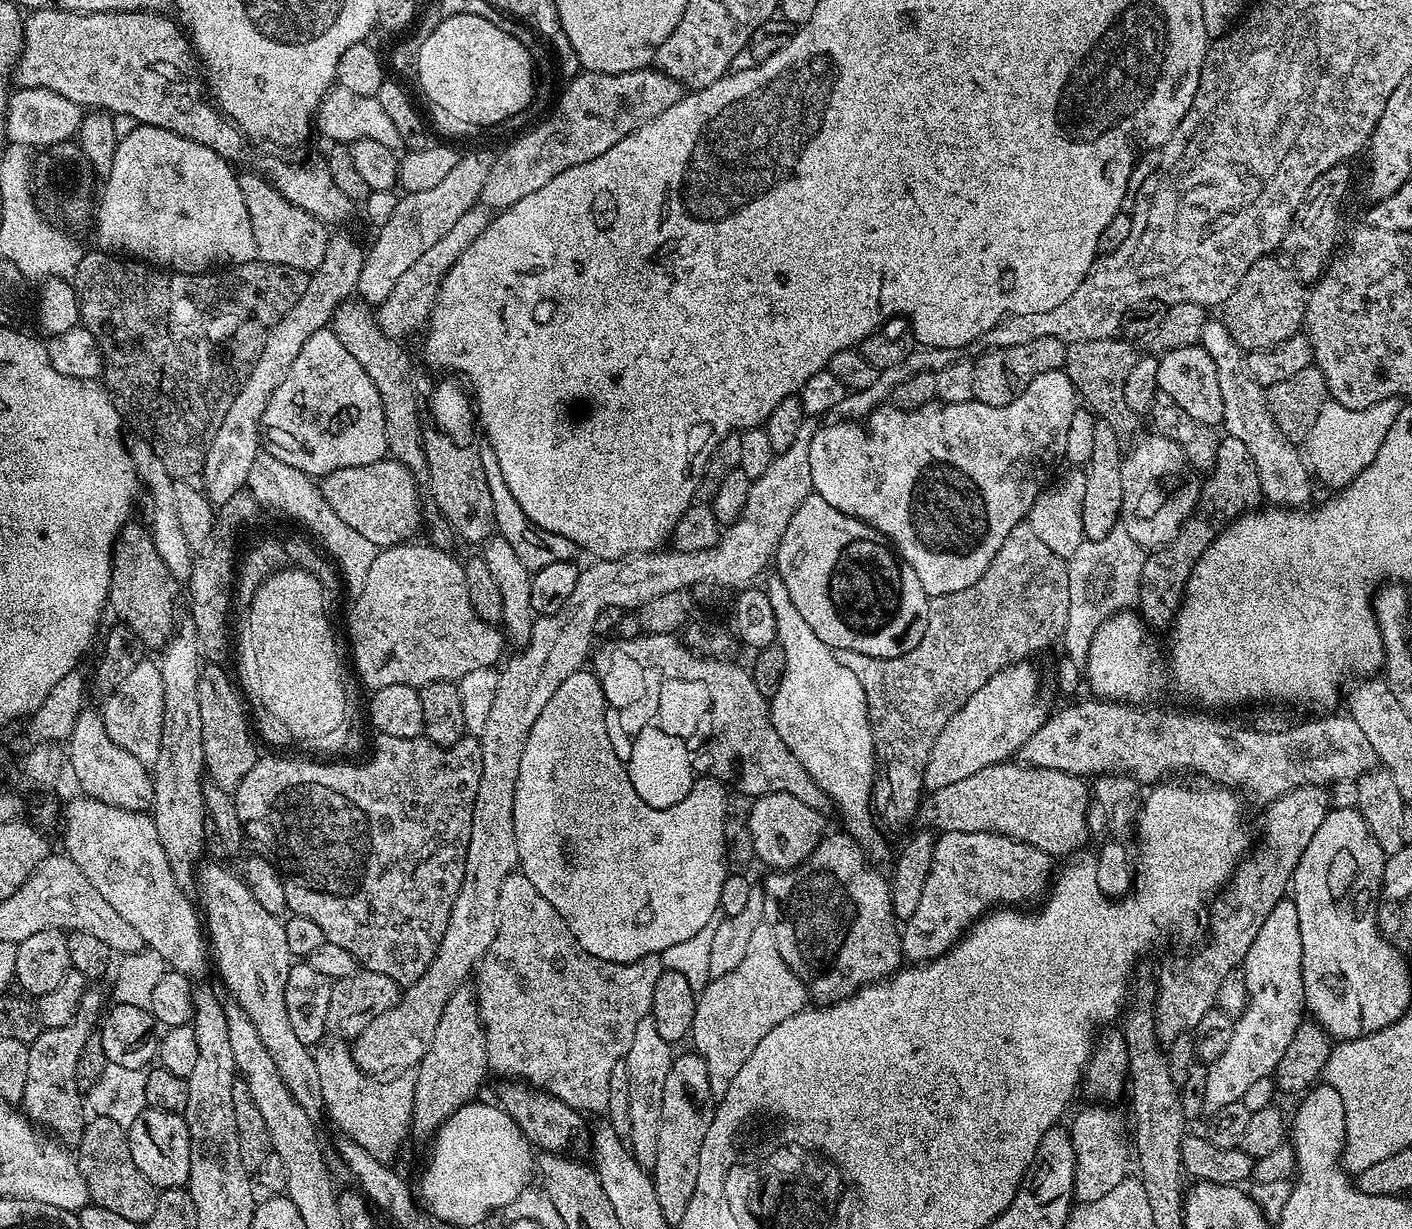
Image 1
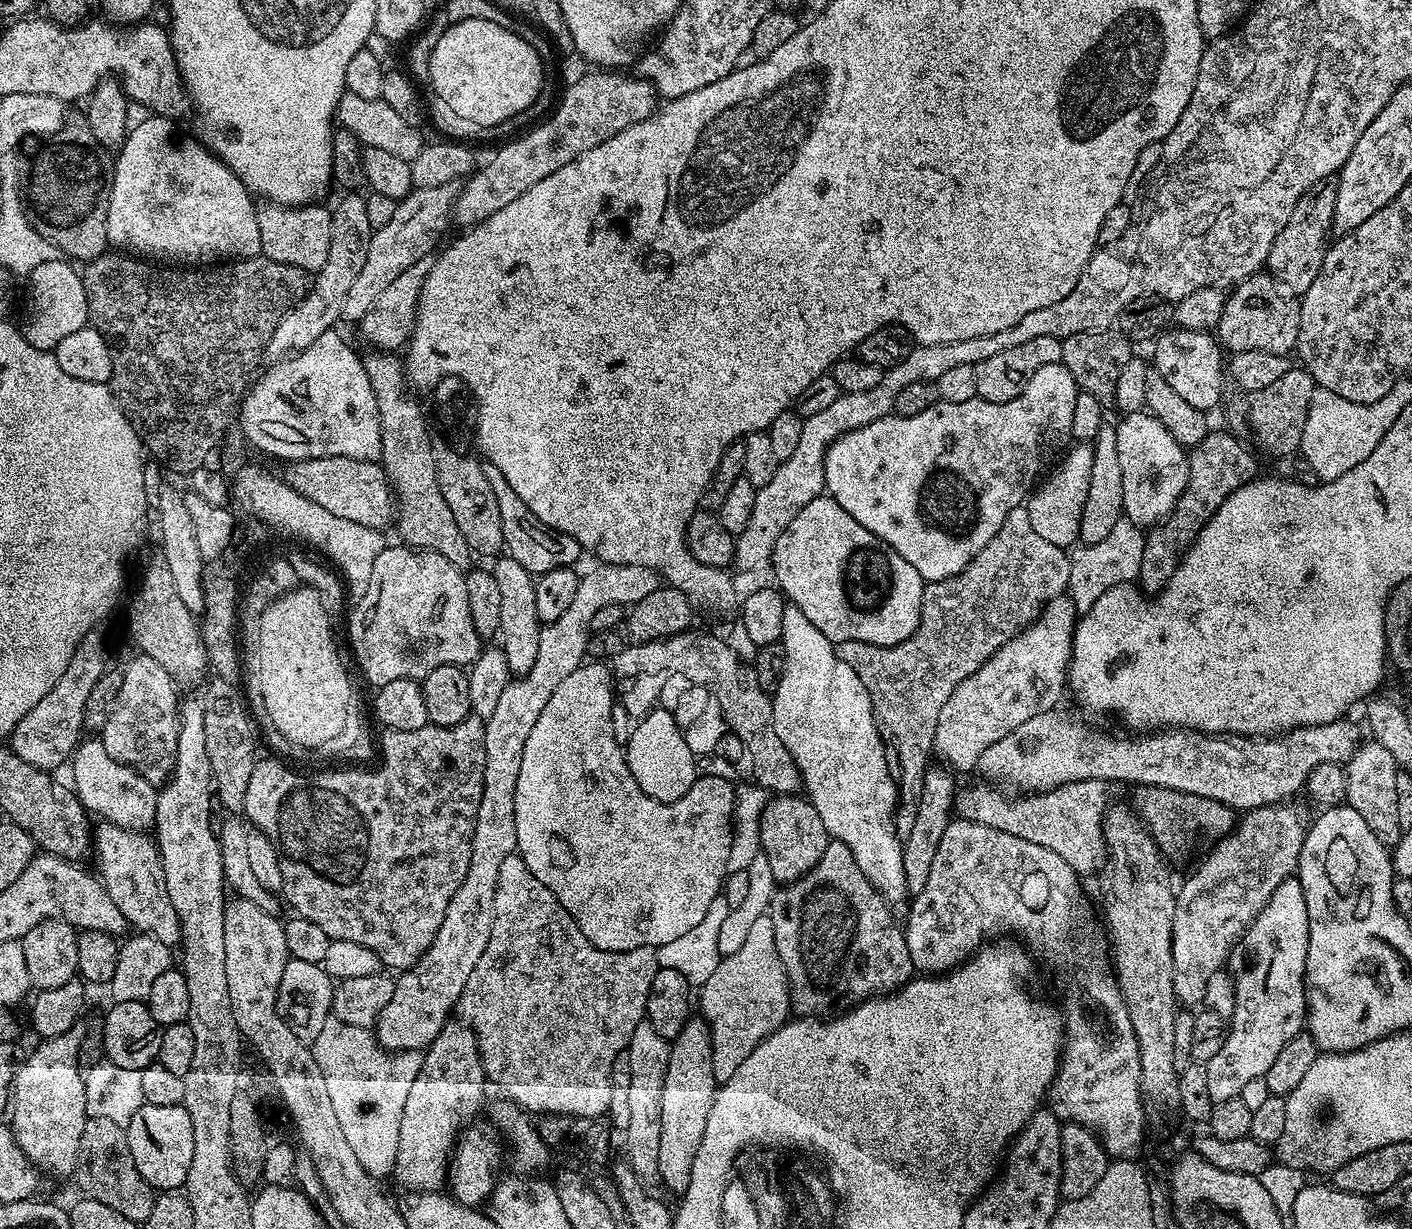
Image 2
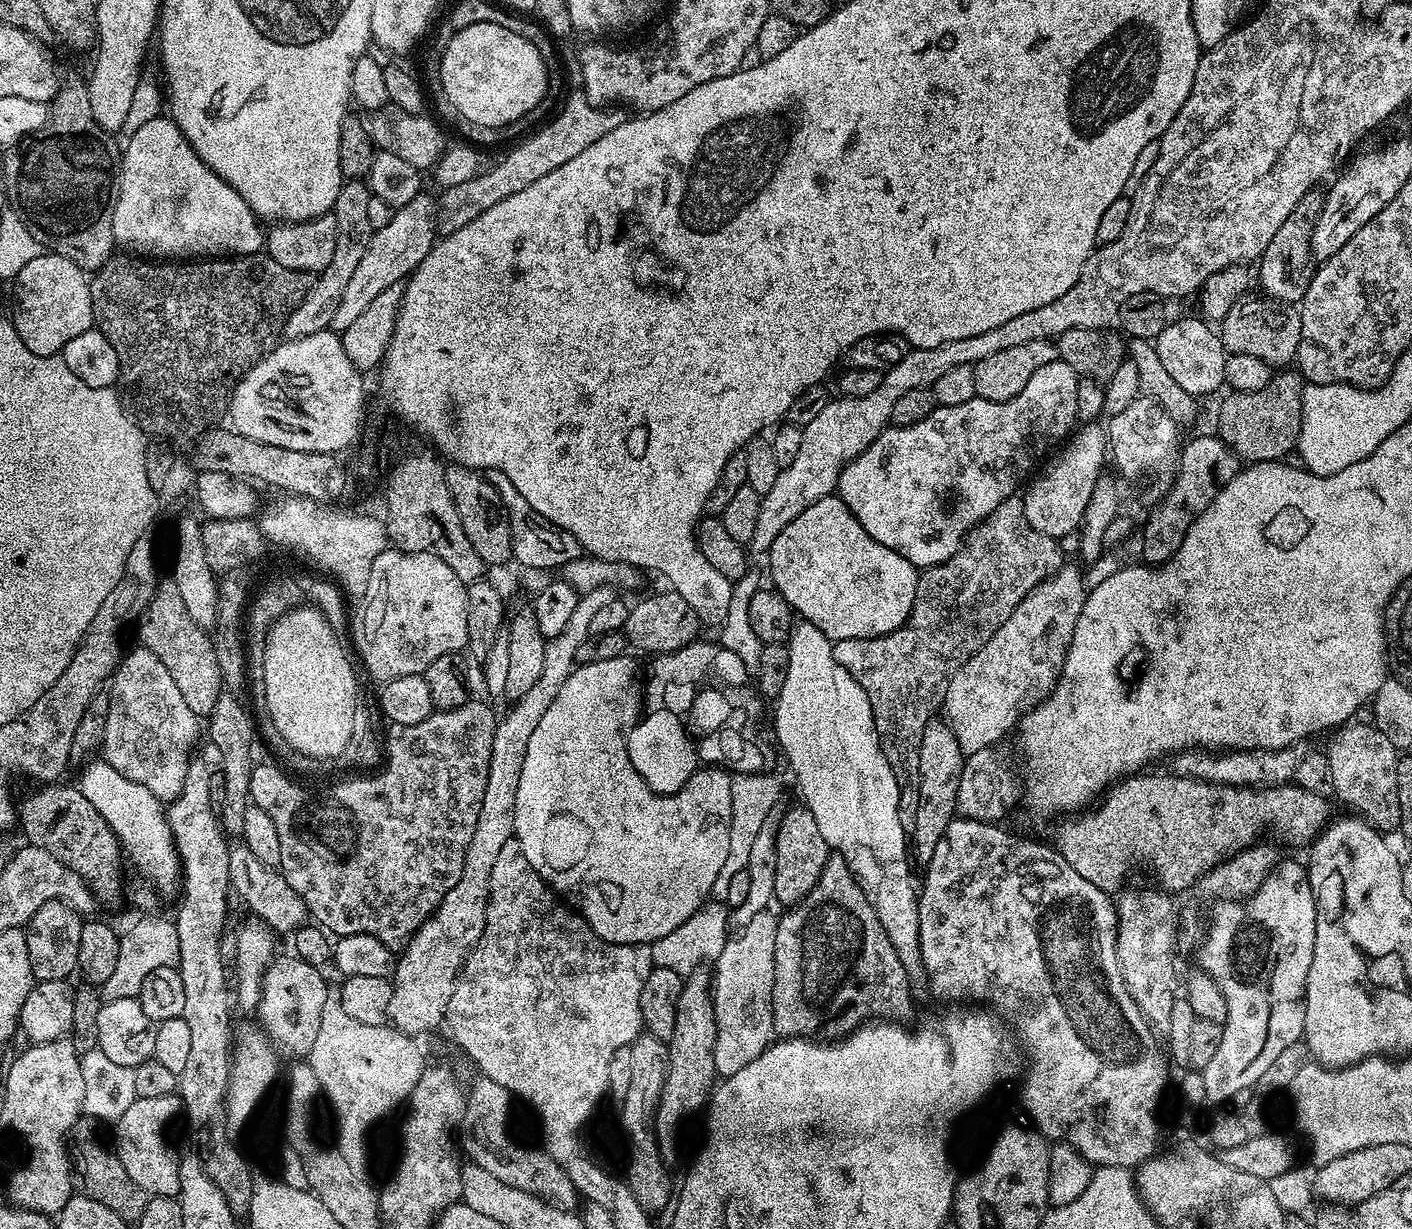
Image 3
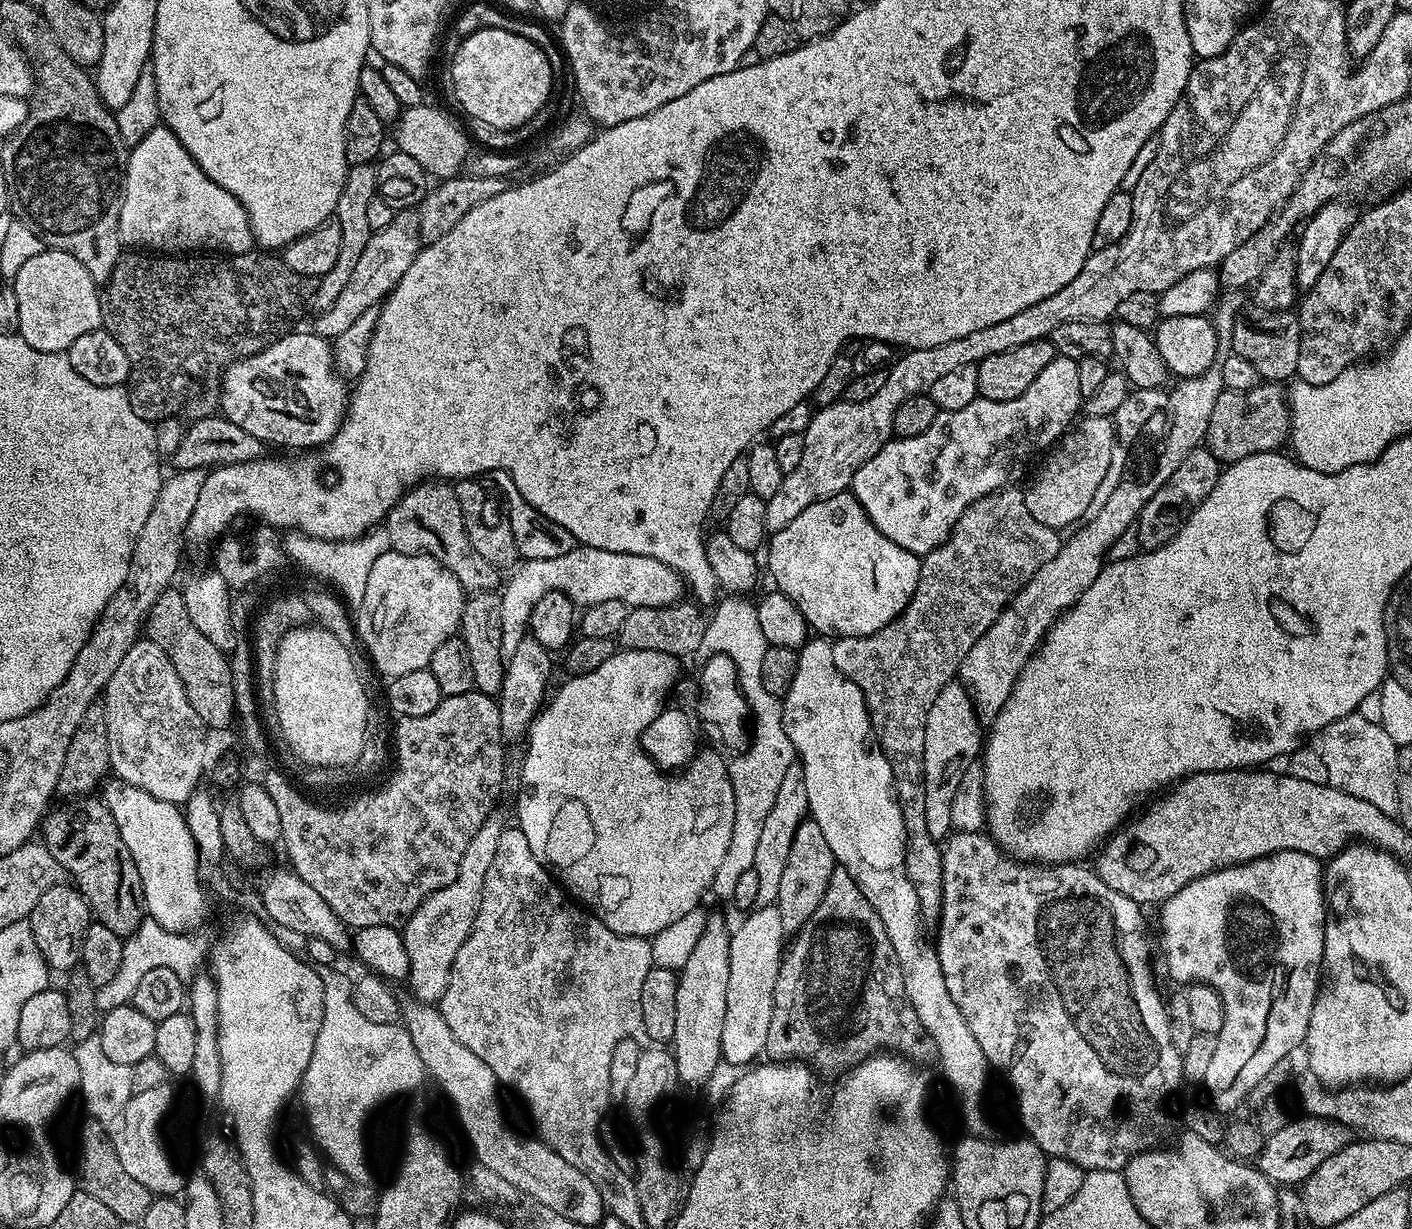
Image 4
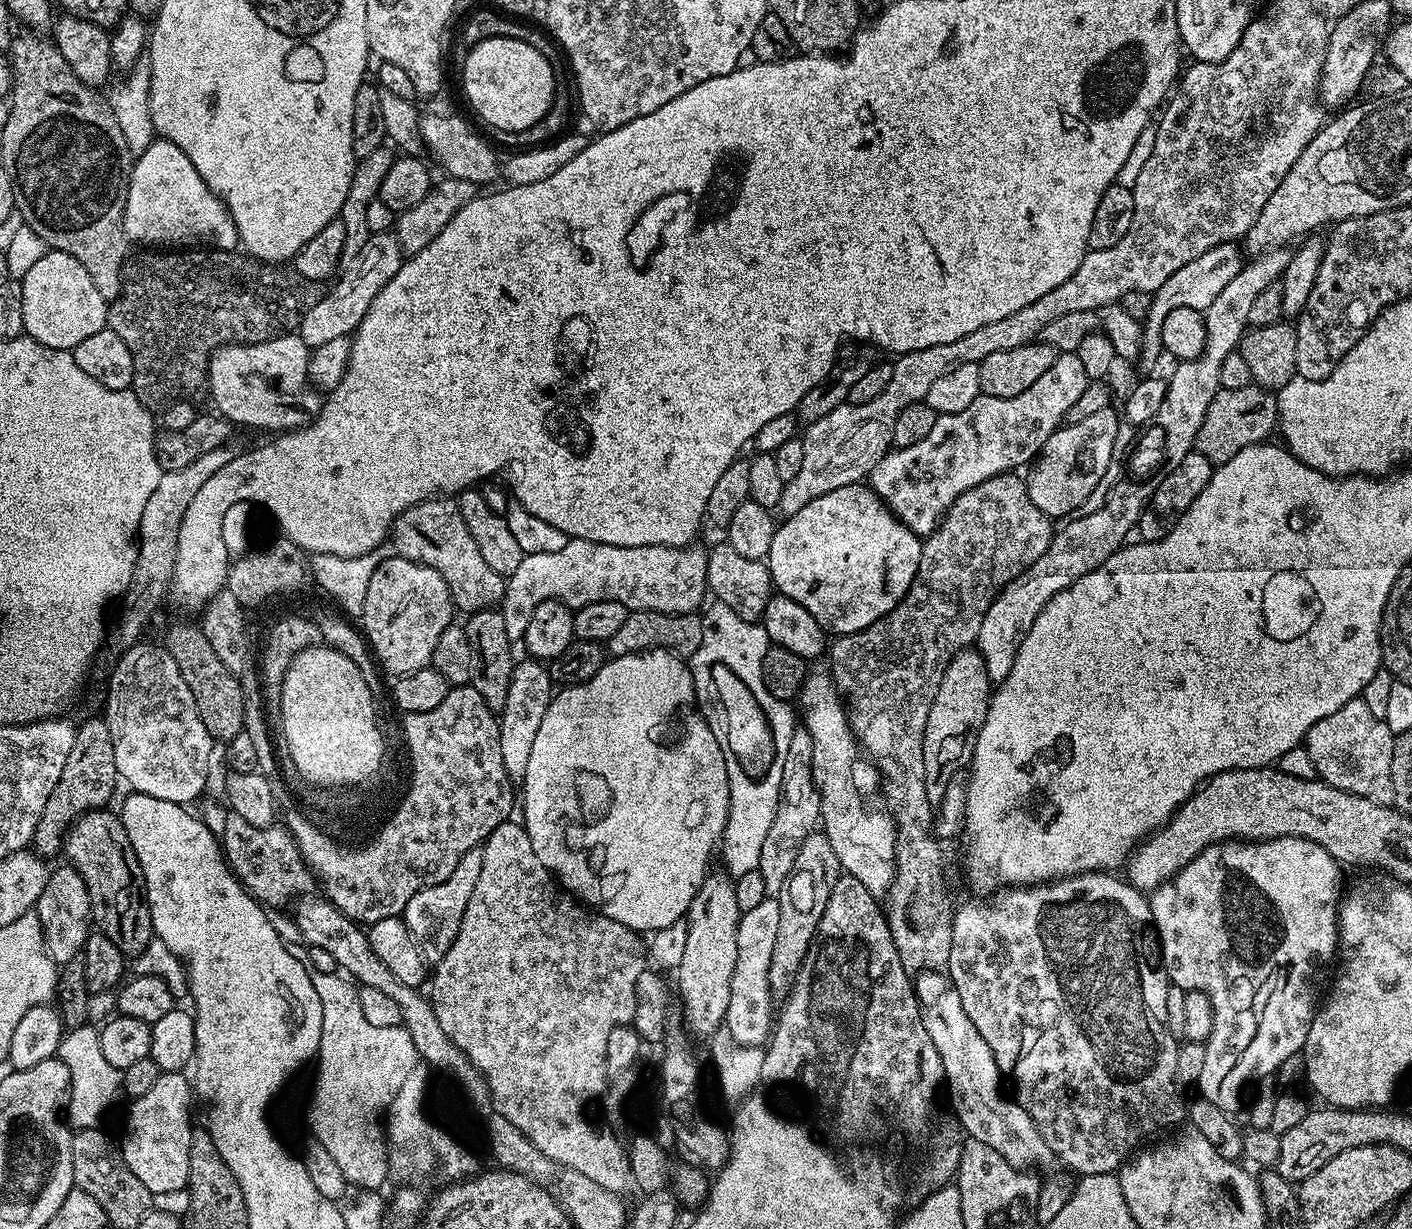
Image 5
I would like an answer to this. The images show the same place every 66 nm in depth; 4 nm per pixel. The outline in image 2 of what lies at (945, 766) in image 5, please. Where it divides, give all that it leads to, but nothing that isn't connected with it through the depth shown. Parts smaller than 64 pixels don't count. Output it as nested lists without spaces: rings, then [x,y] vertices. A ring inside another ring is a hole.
[[[939,767],[925,770],[924,793],[916,804],[916,817],[908,828],[908,837],[905,835],[902,840],[902,874],[906,874],[909,897],[922,894],[922,889],[926,887],[926,882],[930,879],[930,866],[934,863],[934,853],[938,851],[938,842],[942,842],[942,834],[946,834],[946,826],[954,812],[957,777],[947,767]]]

